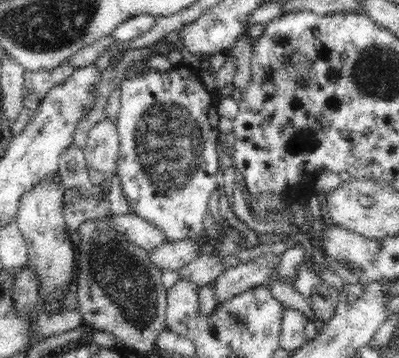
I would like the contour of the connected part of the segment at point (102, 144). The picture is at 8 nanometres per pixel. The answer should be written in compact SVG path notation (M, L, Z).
M101 119L89 131L84 147L88 168L103 173L108 178L116 172L118 159L120 138L116 125L113 119Z

